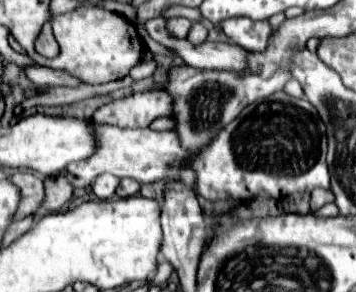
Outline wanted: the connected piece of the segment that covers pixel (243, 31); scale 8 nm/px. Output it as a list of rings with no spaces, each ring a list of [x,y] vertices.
[[[231,17],[219,23],[221,31],[227,39],[251,53],[265,53],[269,39],[275,29],[271,29],[269,21],[253,21],[247,17]]]

